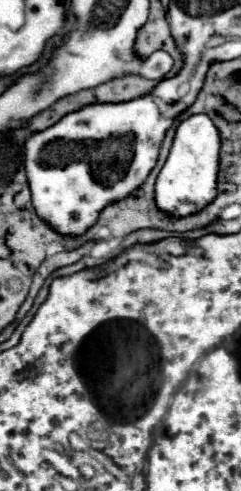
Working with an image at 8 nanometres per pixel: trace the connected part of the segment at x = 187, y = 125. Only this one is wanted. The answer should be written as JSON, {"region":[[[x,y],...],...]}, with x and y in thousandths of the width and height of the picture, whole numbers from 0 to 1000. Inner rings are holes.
{"region":[[[797,234],[763,242],[730,263],[714,312],[689,324],[689,344],[672,344],[647,365],[656,426],[730,442],[772,442],[871,413],[896,397],[905,308],[913,275],[863,234]]]}

